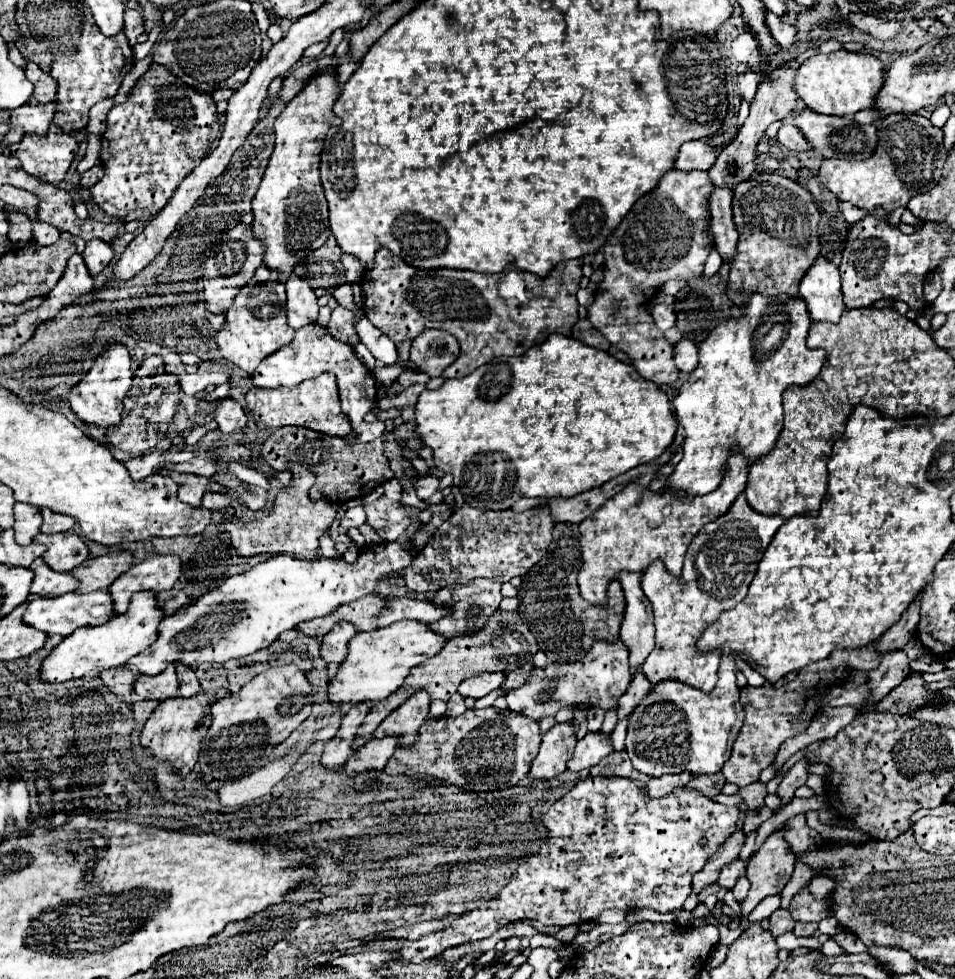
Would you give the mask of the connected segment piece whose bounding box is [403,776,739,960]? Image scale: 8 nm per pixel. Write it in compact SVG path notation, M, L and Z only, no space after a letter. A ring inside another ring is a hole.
M597 776L579 780L563 798L551 804L543 822L549 830L543 846L519 864L509 884L489 902L463 914L445 930L427 934L421 940L407 942L403 956L407 960L425 960L439 952L467 942L483 940L499 932L511 920L537 920L545 926L571 926L597 920L605 910L631 912L635 908L653 908L661 914L673 912L683 906L691 894L691 878L705 862L721 848L727 836L735 832L739 818L737 806L723 806L691 788L675 788L663 798L651 798L647 784L621 776Z

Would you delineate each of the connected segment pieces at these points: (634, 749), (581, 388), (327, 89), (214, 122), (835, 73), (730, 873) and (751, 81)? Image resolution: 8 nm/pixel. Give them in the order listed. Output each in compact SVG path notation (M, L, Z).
M731 654L721 656L719 664L719 680L717 686L711 692L697 690L693 686L687 686L679 680L661 680L657 682L645 696L643 700L635 706L635 710L627 716L629 726L627 726L627 740L625 740L625 750L633 762L633 766L649 776L663 776L663 774L673 774L673 772L683 772L689 770L691 774L713 774L719 772L725 764L725 760L731 754L731 744L739 728L739 714L737 714L737 704L739 704L739 688L735 684L735 660Z
M551 334L547 336L545 342L537 344L535 348L527 350L521 356L501 356L495 358L487 364L483 364L479 370L471 372L465 378L459 380L445 380L441 388L437 390L425 390L415 406L415 424L417 424L417 432L421 436L421 440L433 448L433 456L435 456L435 466L439 470L443 470L445 474L453 476L455 486L459 488L459 492L463 494L465 502L469 506L477 506L477 508L489 508L489 510L505 510L511 508L519 498L529 496L529 498L569 498L575 494L581 494L585 490L597 488L603 482L639 466L645 462L651 462L653 458L661 456L663 450L673 442L675 430L677 430L677 418L671 410L669 398L667 394L655 386L651 380L639 376L639 372L625 362L615 360L613 356L609 356L607 352L601 352L597 348L591 348L571 336L563 336L563 334Z
M327 66L313 74L299 94L287 102L283 112L275 118L275 150L269 158L267 170L253 198L253 232L255 238L265 240L267 252L263 262L285 276L311 250L323 246L329 230L327 200L319 180L319 154L325 134L341 120L333 114L333 104L341 94L341 84L335 66Z
M151 64L151 68L137 80L133 90L129 92L127 102L121 104L121 106L113 106L109 116L107 116L107 130L101 136L101 152L99 152L99 162L103 164L105 176L91 188L91 198L99 204L101 210L105 210L107 214L111 214L115 218L123 218L123 220L149 220L157 210L161 210L167 204L167 200L173 196L175 188L187 178L187 174L191 174L195 170L195 164L199 164L199 160L203 160L203 156L207 156L207 152L211 152L211 148L215 146L215 140L219 138L219 134L221 134L221 118L219 118L219 112L215 108L213 96L209 92L201 92L201 90L191 88L189 84L183 84L165 66Z
M837 50L829 54L815 54L805 60L795 74L795 92L807 108L829 116L855 116L865 108L875 106L875 96L883 88L883 64L871 54L857 54Z
M735 860L735 862L727 864L727 866L723 866L717 882L719 882L723 888L733 888L741 872L745 872L745 862L743 862L743 860Z
M745 72L745 74L739 74L737 82L739 82L739 92L741 92L741 100L747 100L751 102L755 92L757 92L757 86L759 86L759 80L761 76L755 74L755 72Z

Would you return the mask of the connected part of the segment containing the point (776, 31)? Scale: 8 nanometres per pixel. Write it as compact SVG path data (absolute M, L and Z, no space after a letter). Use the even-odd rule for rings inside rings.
M769 10L765 12L765 24L767 24L771 36L773 36L781 46L789 48L789 46L795 42L795 28L789 26L789 24L783 24L783 22L779 20L779 16L775 16L775 14L769 12Z

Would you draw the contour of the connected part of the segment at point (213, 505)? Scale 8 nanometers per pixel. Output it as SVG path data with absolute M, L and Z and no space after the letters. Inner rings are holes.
M207 492L207 496L203 496L203 506L209 510L225 510L231 504L231 496L229 494L219 494L219 492Z

